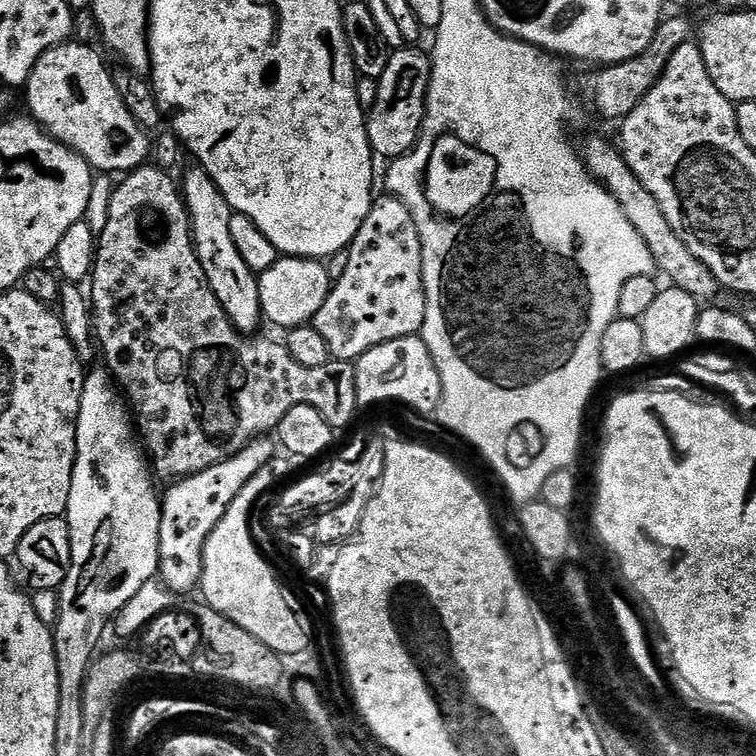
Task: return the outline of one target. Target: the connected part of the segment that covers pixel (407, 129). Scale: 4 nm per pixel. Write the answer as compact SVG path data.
M405 46L393 51L390 62L386 62L386 71L382 73L382 78L376 81L378 94L374 98L374 106L367 109L366 119L368 122L368 141L373 153L377 157L385 156L385 161L397 160L400 156L405 156L418 142L422 122L424 121L424 111L426 110L426 98L428 97L428 87L432 77L432 57L427 51L423 52L420 46Z

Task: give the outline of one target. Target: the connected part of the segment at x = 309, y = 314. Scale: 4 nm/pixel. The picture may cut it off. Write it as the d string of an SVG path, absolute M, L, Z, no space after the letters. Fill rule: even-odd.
M284 256L270 270L259 273L260 310L265 321L277 324L281 330L312 324L318 310L326 302L333 280L328 277L324 264L307 256Z

